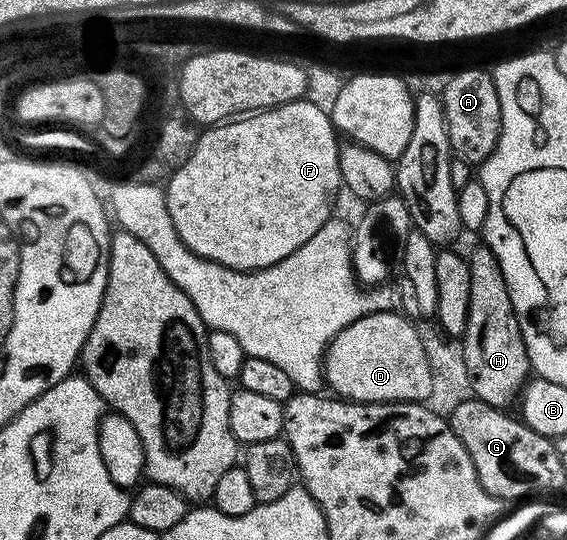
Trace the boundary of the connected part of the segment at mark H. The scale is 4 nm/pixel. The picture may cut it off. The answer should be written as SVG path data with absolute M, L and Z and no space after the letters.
M481 244L468 253L472 271L472 299L468 301L468 327L460 342L474 396L492 407L505 410L510 407L506 405L519 400L531 376L530 356L526 350L526 334L512 307L499 254L495 250L493 253L489 244Z

